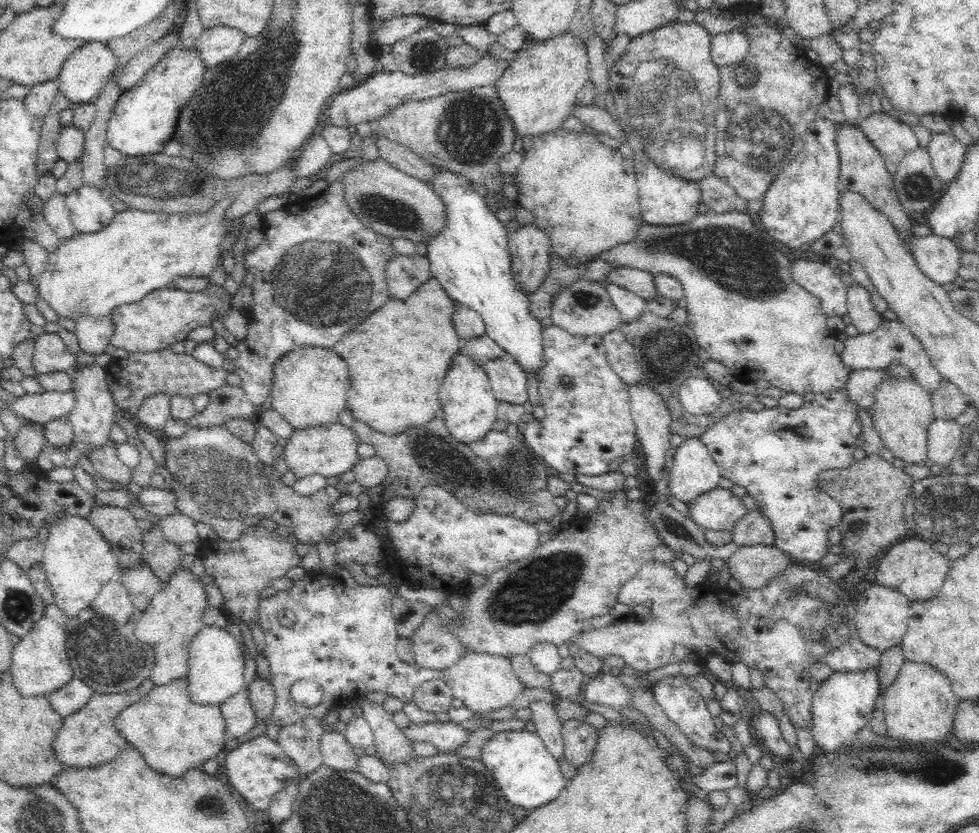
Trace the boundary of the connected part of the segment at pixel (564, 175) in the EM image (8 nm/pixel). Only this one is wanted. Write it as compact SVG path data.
M560 127L552 132L539 134L534 138L530 150L526 151L525 156L523 156L523 161L521 162L518 172L514 175L504 176L504 182L508 182L518 188L518 198L516 201L518 202L518 206L531 211L535 217L535 224L551 234L553 251L564 259L566 265L576 266L580 263L586 263L590 257L595 257L605 250L618 246L620 243L630 242L636 236L639 226L642 223L646 223L643 222L643 218L641 217L636 172L631 155L625 153L623 149L612 149L611 147L604 145L600 142L596 133L593 133L592 131L574 132L566 131Z

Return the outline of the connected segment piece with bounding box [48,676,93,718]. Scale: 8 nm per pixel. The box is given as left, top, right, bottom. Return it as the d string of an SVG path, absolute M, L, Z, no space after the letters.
M72 676L70 682L66 682L62 688L54 690L48 697L52 710L55 710L62 718L66 718L74 712L78 712L80 708L84 708L84 704L90 700L93 690L83 680Z

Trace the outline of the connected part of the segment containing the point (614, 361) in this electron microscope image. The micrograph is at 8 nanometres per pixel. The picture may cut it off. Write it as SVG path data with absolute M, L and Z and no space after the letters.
M620 329L603 336L603 343L607 352L608 364L612 370L622 379L622 382L630 387L630 384L642 382L643 376L638 368L633 344L626 340L625 334Z

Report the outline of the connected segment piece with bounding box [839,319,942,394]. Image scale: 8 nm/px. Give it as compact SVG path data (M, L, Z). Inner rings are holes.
M884 320L874 332L848 337L844 350L839 354L844 366L852 371L885 370L890 363L900 363L912 370L913 379L928 393L934 394L940 388L941 374L934 368L931 358L922 343L902 322Z

